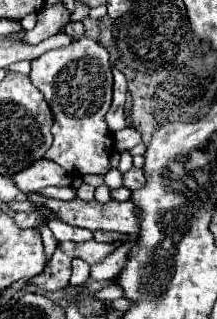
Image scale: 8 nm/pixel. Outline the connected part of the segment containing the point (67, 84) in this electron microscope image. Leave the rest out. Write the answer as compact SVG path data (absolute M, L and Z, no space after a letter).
M79 38L75 44L69 44L61 50L51 50L37 60L31 62L31 82L43 92L51 112L53 112L53 146L45 152L45 158L59 164L71 176L85 176L85 174L105 174L109 170L109 156L113 150L113 138L109 126L105 122L105 114L111 108L111 94L113 94L113 76L109 64L109 52L95 42L93 38Z

